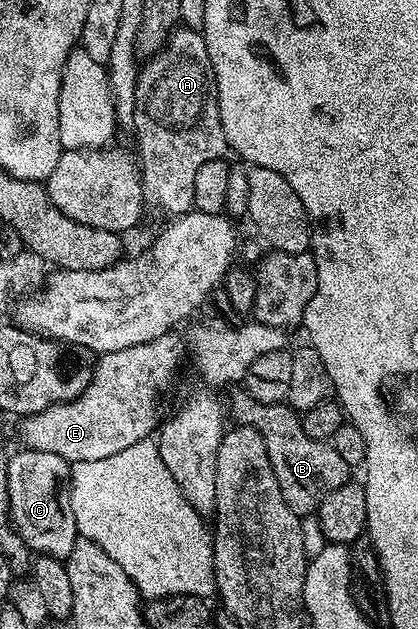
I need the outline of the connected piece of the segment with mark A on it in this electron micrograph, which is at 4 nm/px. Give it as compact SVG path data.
M176 28L172 30L167 43L149 60L142 63L135 89L135 142L139 145L143 192L148 203L168 210L171 216L186 214L195 205L193 180L197 168L209 160L223 158L229 147L225 128L221 128L219 93L215 87L215 73L209 60L209 48L198 30Z

